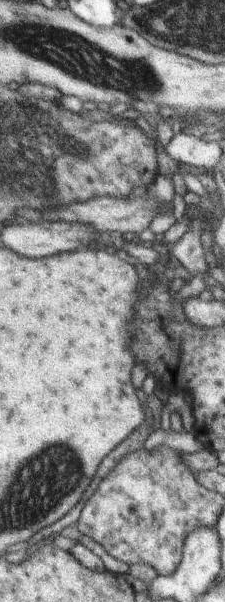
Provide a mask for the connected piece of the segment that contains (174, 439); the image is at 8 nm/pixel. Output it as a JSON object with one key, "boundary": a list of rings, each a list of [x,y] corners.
{"boundary":[[[160,428],[150,433],[141,446],[142,451],[150,451],[154,446],[165,446],[180,452],[194,453],[205,449],[204,445],[195,437],[194,430],[174,432]]]}

